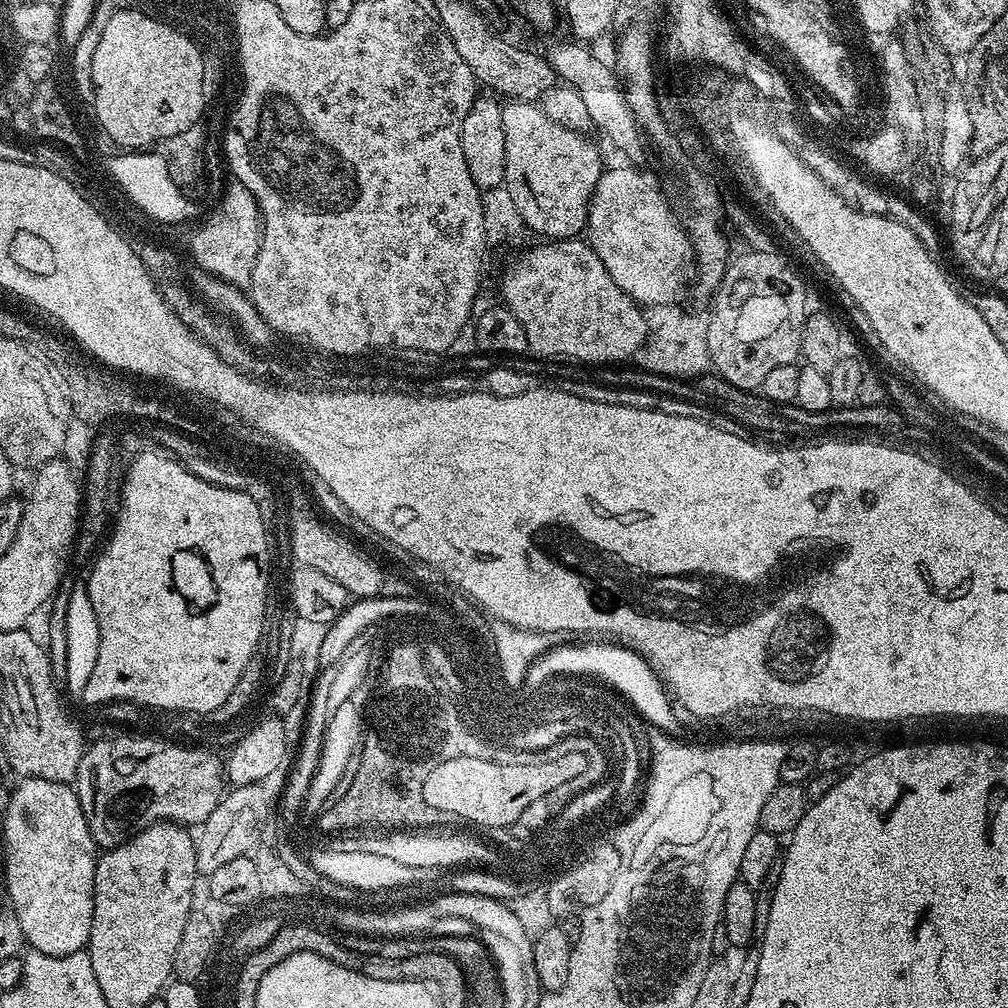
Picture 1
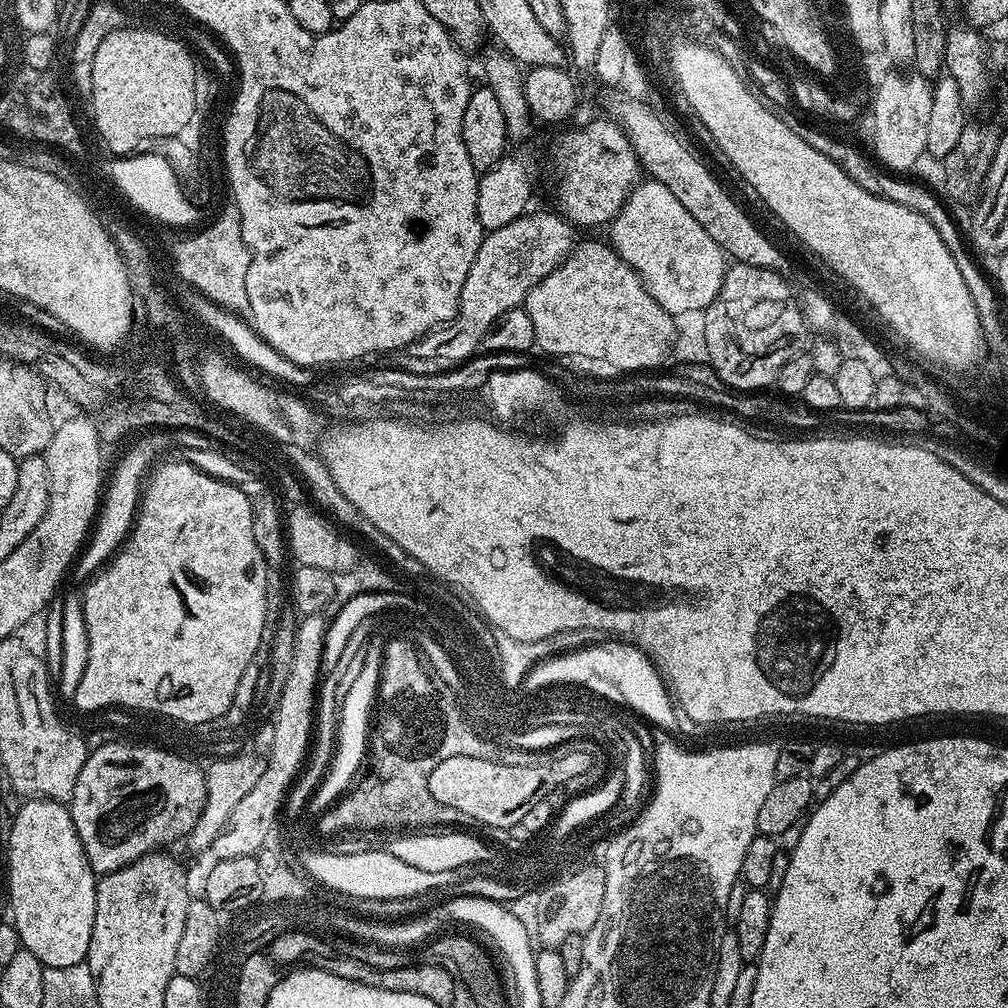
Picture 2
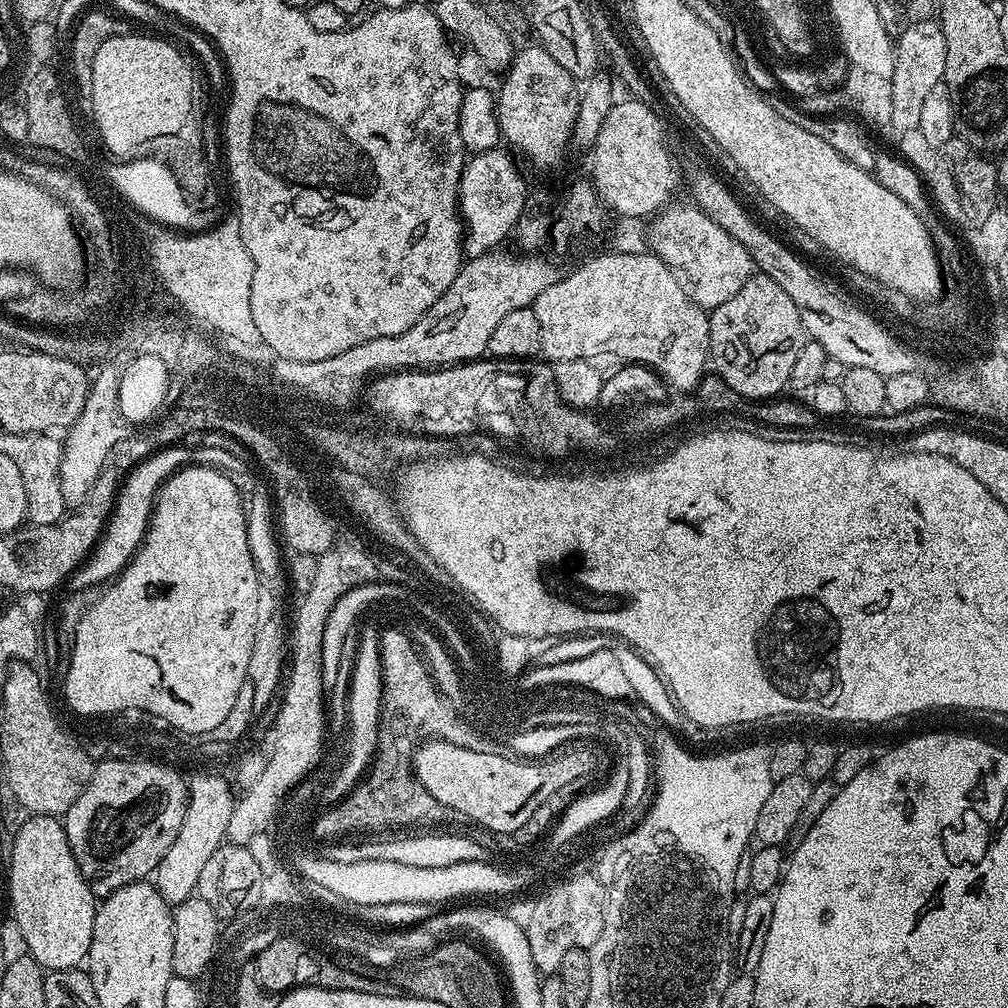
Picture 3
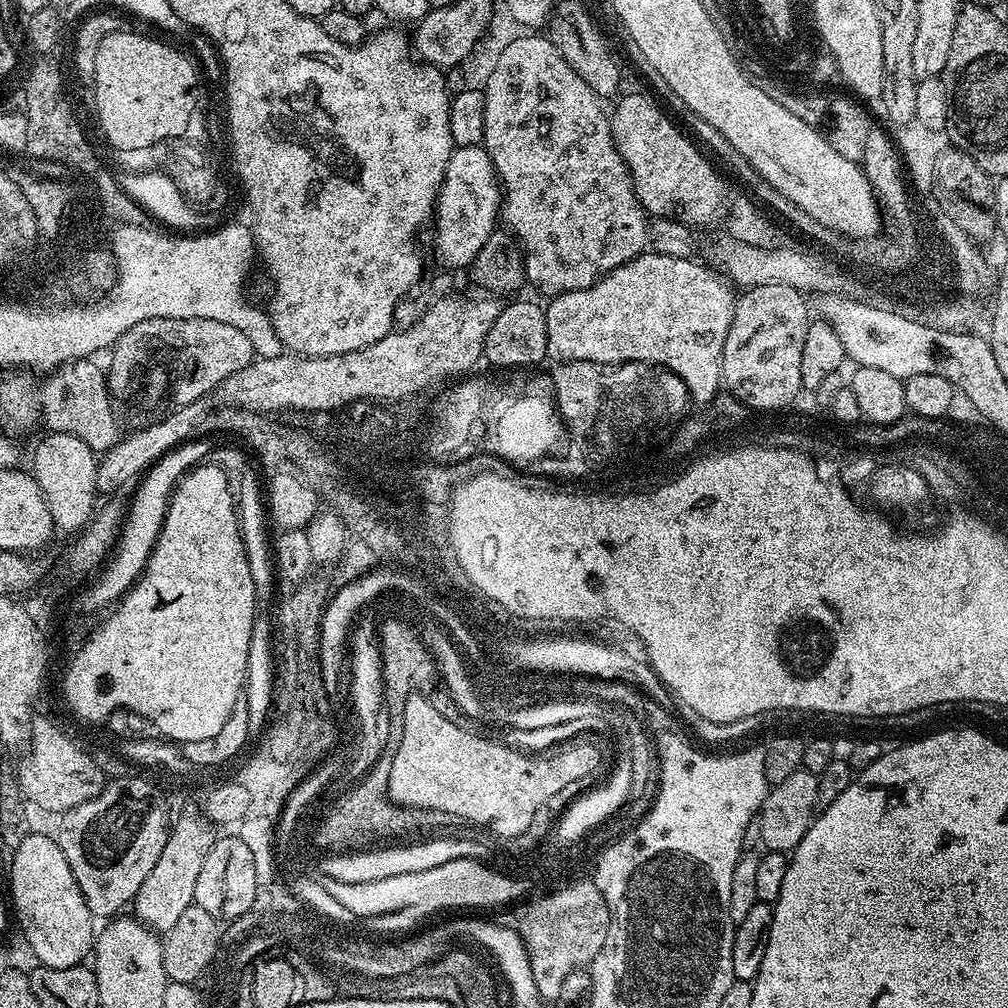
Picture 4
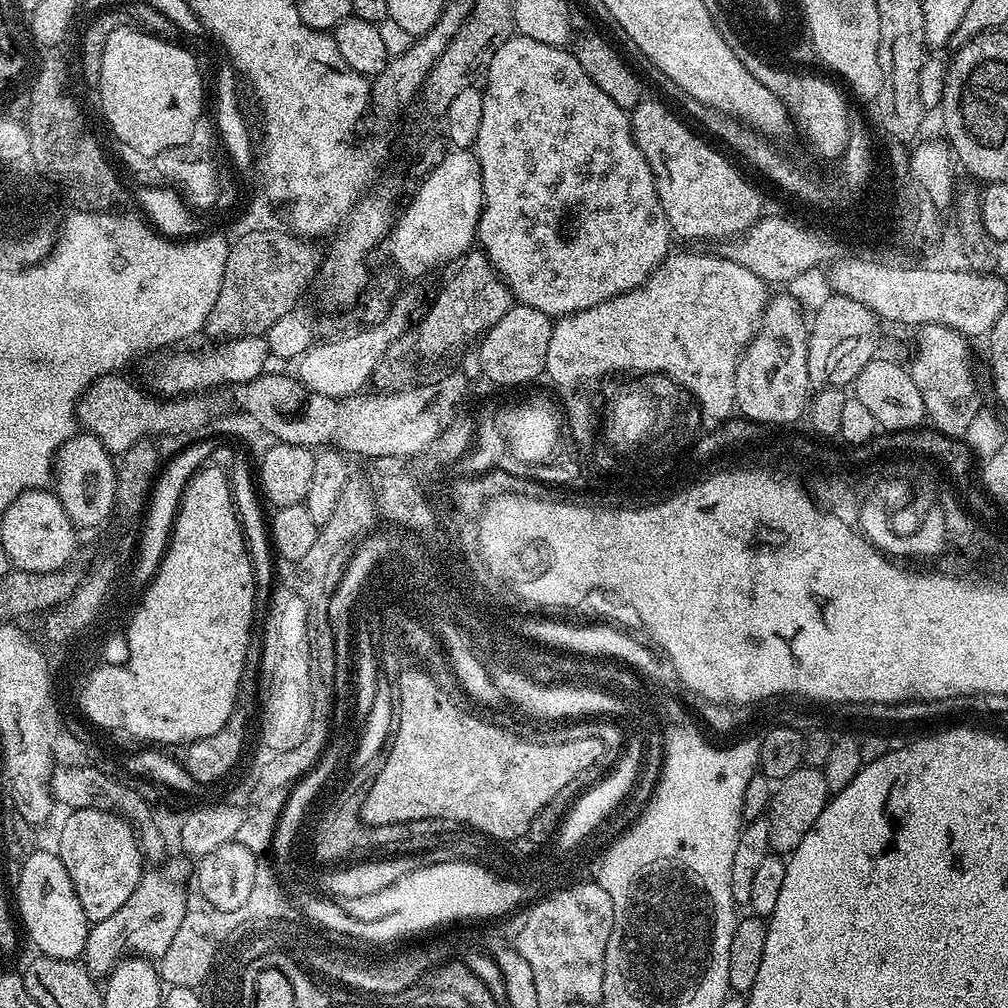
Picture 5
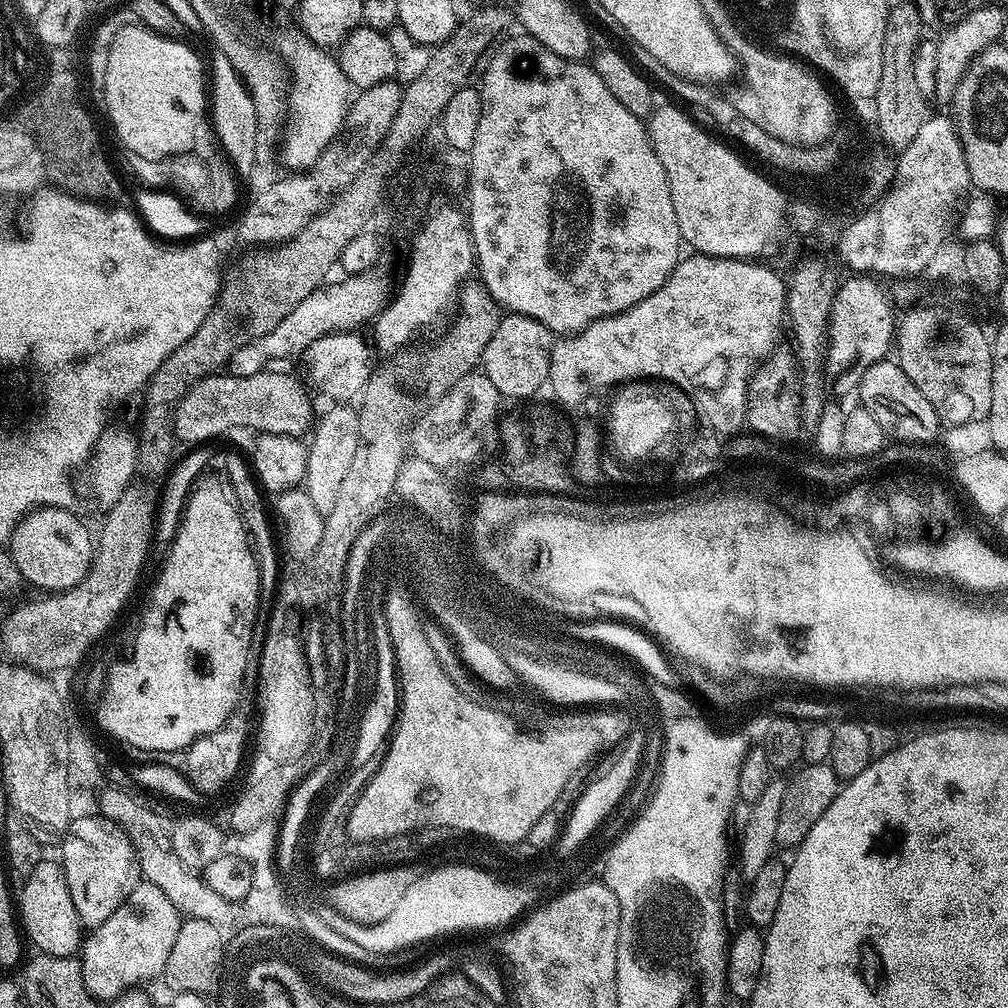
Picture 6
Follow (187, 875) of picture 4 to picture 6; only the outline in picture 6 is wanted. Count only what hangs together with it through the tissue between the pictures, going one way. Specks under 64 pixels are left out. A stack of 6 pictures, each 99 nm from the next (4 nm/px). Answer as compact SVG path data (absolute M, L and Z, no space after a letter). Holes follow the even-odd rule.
M147 882L134 886L126 902L122 902L122 906L118 906L118 910L114 910L114 914L110 914L110 918L102 922L102 926L91 929L89 936L92 937L89 940L87 937L83 941L78 959L82 966L82 978L86 990L96 1000L111 1002L117 1000L124 992L144 986L147 980L152 980L155 976L157 979L163 973L166 958L170 955L170 949L174 947L174 938L178 938L181 923L182 917L179 910L172 905L170 898L166 898L166 894L162 894L162 890L158 890L158 886Z

